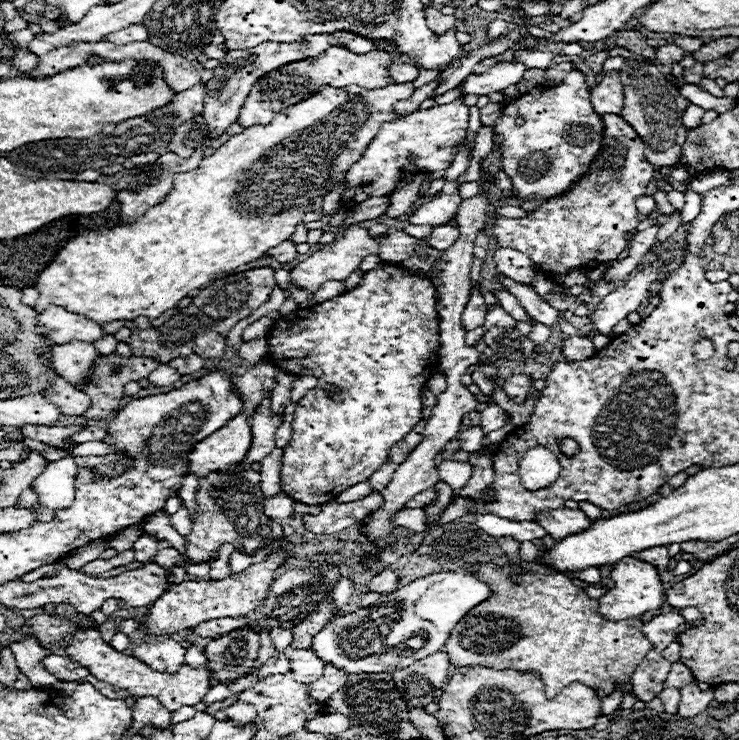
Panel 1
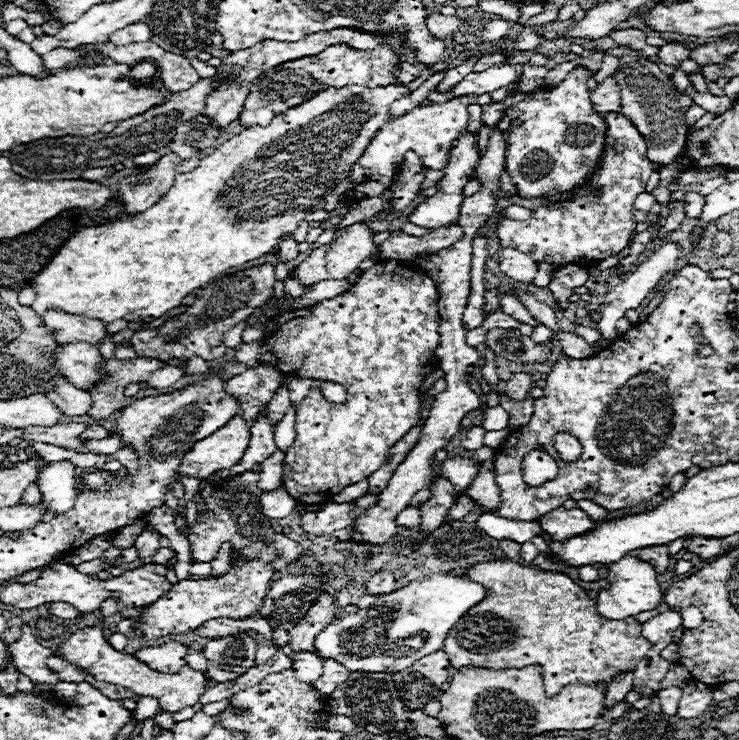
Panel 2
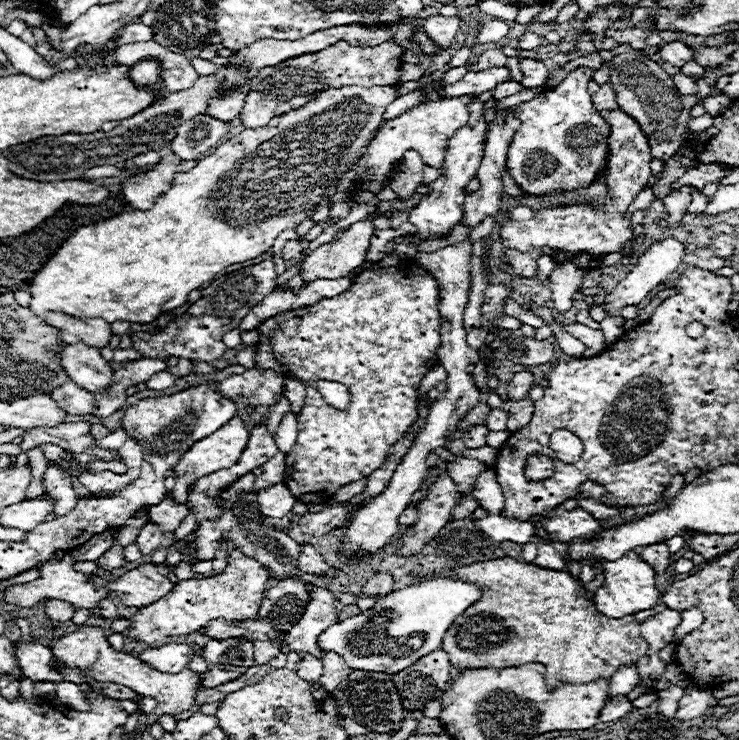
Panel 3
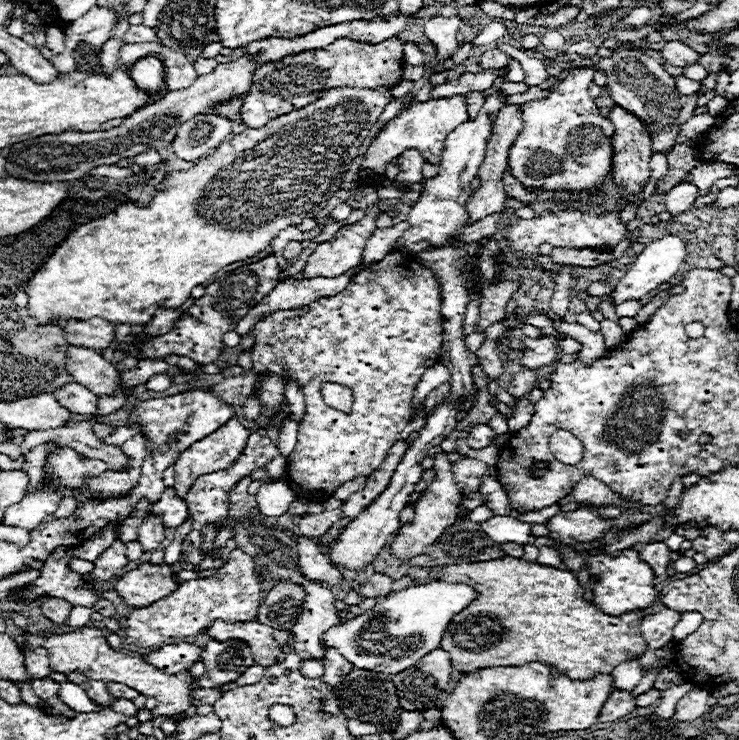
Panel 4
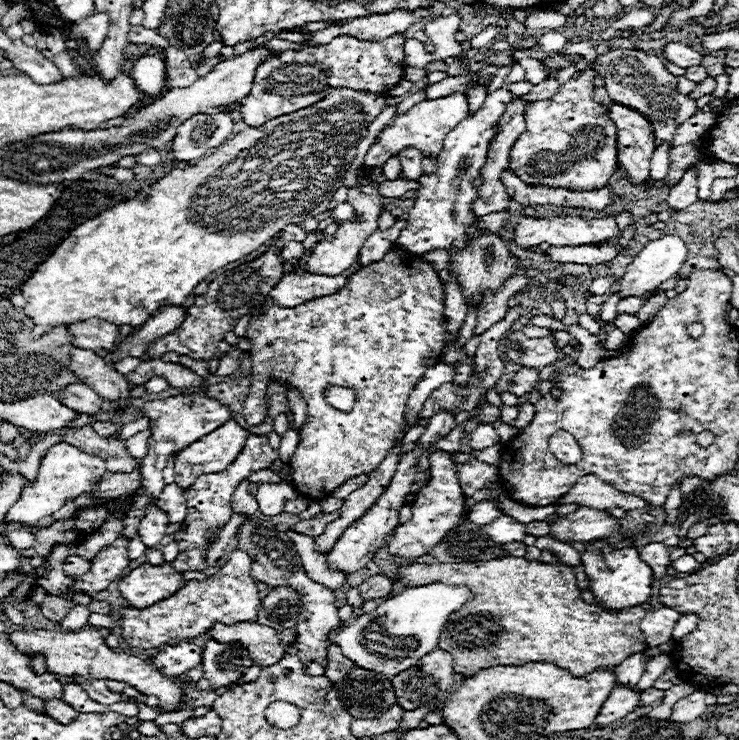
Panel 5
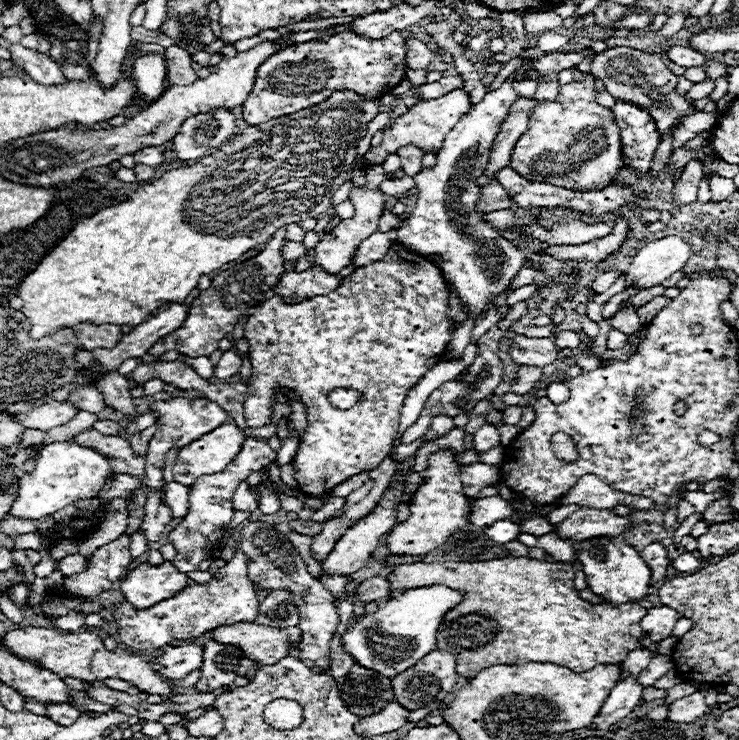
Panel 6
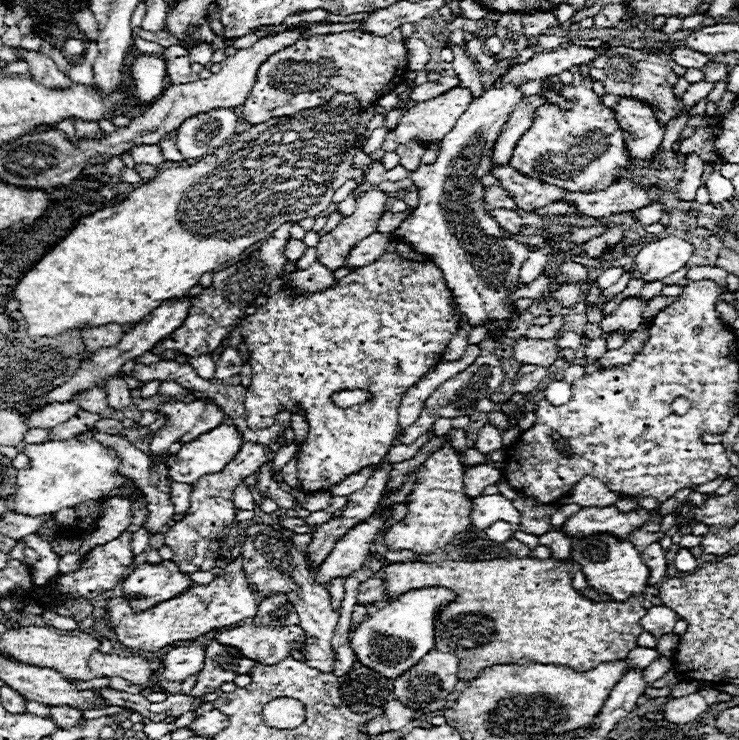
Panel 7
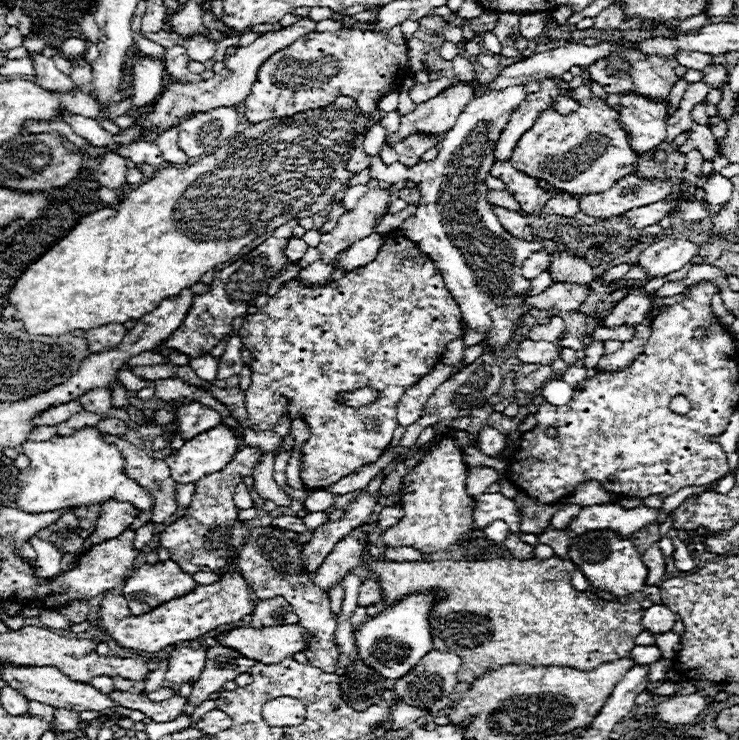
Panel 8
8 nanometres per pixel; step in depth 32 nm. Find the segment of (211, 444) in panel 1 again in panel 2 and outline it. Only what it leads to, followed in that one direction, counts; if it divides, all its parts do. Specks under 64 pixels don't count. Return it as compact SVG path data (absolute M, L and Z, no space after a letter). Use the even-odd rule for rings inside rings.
M238 414L234 416L226 426L222 426L218 432L210 434L206 440L200 440L198 444L192 446L190 452L186 452L186 456L182 458L180 466L178 466L178 482L174 484L174 498L178 498L180 504L184 504L184 486L182 486L182 480L186 478L206 478L210 476L212 472L218 472L222 468L230 468L234 464L238 464L238 460L242 458L244 450L248 448L248 442L250 442L250 428L248 428L248 422Z

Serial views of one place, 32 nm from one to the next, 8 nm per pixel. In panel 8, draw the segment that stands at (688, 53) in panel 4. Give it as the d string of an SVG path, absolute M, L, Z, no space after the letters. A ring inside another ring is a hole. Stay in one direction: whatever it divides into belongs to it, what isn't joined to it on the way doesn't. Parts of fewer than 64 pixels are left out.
M678 52L676 54L676 60L678 60L680 66L694 68L694 70L704 70L706 66L710 66L712 58L714 56L706 56L702 52Z

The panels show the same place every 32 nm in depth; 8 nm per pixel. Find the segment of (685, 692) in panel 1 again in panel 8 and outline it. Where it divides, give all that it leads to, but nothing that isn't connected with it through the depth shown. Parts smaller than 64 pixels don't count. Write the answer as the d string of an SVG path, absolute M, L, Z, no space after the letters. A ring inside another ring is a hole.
M698 692L688 696L670 696L654 708L654 718L666 724L688 724L706 708L704 696Z

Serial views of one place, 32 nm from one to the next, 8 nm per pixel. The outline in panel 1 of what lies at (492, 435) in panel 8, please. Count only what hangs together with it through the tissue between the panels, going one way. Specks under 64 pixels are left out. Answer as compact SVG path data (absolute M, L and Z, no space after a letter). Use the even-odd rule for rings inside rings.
M472 426L464 432L458 434L458 442L460 442L460 448L464 452L474 452L474 450L480 450L484 444L482 444L482 438L484 438L484 432L480 426Z

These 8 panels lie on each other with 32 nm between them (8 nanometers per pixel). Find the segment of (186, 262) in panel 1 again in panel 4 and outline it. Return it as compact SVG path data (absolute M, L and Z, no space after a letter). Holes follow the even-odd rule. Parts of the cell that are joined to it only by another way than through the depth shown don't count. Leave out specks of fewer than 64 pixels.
M330 88L328 92L324 92L324 96L320 100L316 100L314 104L308 104L300 110L294 110L290 114L282 114L274 120L270 120L266 126L262 128L246 128L242 134L236 134L232 140L222 142L214 154L200 158L200 162L190 168L190 170L182 170L182 172L172 172L166 180L162 180L162 190L158 190L154 194L154 198L150 200L148 206L138 206L134 202L126 202L120 204L116 210L104 214L102 218L90 220L82 226L78 226L70 238L64 240L62 246L58 246L58 250L46 260L46 264L42 264L42 268L30 278L30 282L26 284L24 292L28 296L28 306L26 310L30 312L30 316L34 316L38 320L40 326L48 326L54 324L54 318L62 318L62 320L88 320L88 318L102 318L108 320L112 324L146 324L154 312L158 308L180 308L192 288L196 288L198 284L204 284L214 272L222 270L224 266L250 258L254 254L258 254L260 250L268 248L270 242L278 236L280 230L284 230L286 226L298 226L304 218L314 218L314 214L318 214L320 210L326 208L328 200L334 196L334 192L340 188L338 182L342 182L344 172L350 170L350 162L358 156L356 148L360 146L360 142L368 136L372 124L378 120L378 116L382 114L384 106L392 100L390 88L378 88L378 90L366 90L366 88ZM324 122L330 123L328 128L324 128ZM282 192L290 192L290 194L282 194Z

